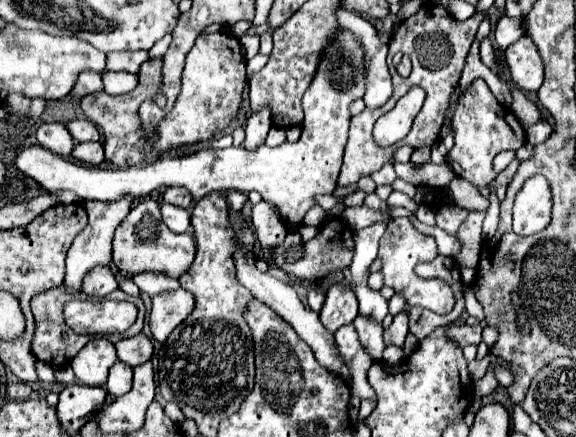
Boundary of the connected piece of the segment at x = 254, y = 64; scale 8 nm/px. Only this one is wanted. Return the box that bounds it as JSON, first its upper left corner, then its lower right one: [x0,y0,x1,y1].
[244,53,268,86]

